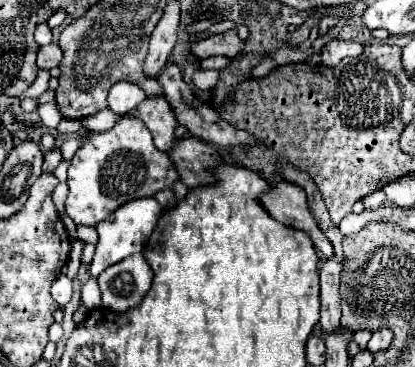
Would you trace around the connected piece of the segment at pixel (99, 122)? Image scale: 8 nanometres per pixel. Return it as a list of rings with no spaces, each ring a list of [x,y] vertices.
[[[104,108],[88,118],[82,118],[82,124],[94,132],[104,132],[104,130],[110,130],[118,118],[120,118],[120,114],[114,114],[110,108]]]

